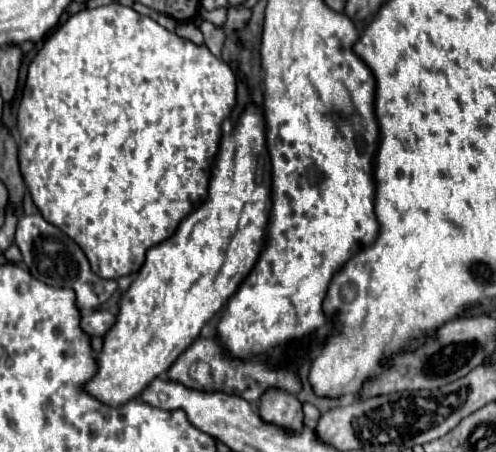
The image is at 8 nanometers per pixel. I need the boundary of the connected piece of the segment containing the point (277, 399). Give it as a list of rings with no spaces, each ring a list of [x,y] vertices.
[[[270,389],[262,395],[258,403],[258,415],[264,423],[278,425],[292,433],[300,433],[304,429],[300,401],[294,395],[280,393],[276,389]]]

